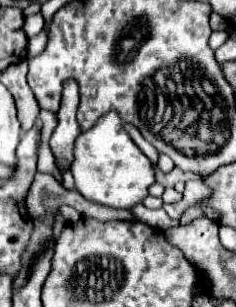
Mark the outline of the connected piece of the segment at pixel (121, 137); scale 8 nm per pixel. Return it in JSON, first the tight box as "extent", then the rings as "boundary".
{"extent":[70,111,154,209],"boundary":[[[114,111],[102,115],[92,129],[78,135],[70,171],[76,179],[76,189],[88,201],[118,209],[138,205],[148,195],[148,187],[154,183],[154,167],[150,159],[136,147],[124,129],[122,117],[118,117]]]}

